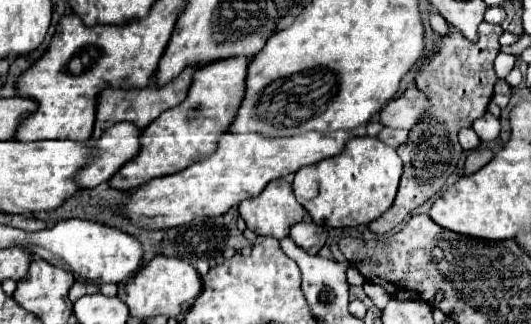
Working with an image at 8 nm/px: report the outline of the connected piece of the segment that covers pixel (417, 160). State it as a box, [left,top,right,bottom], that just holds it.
[368,21,504,233]

